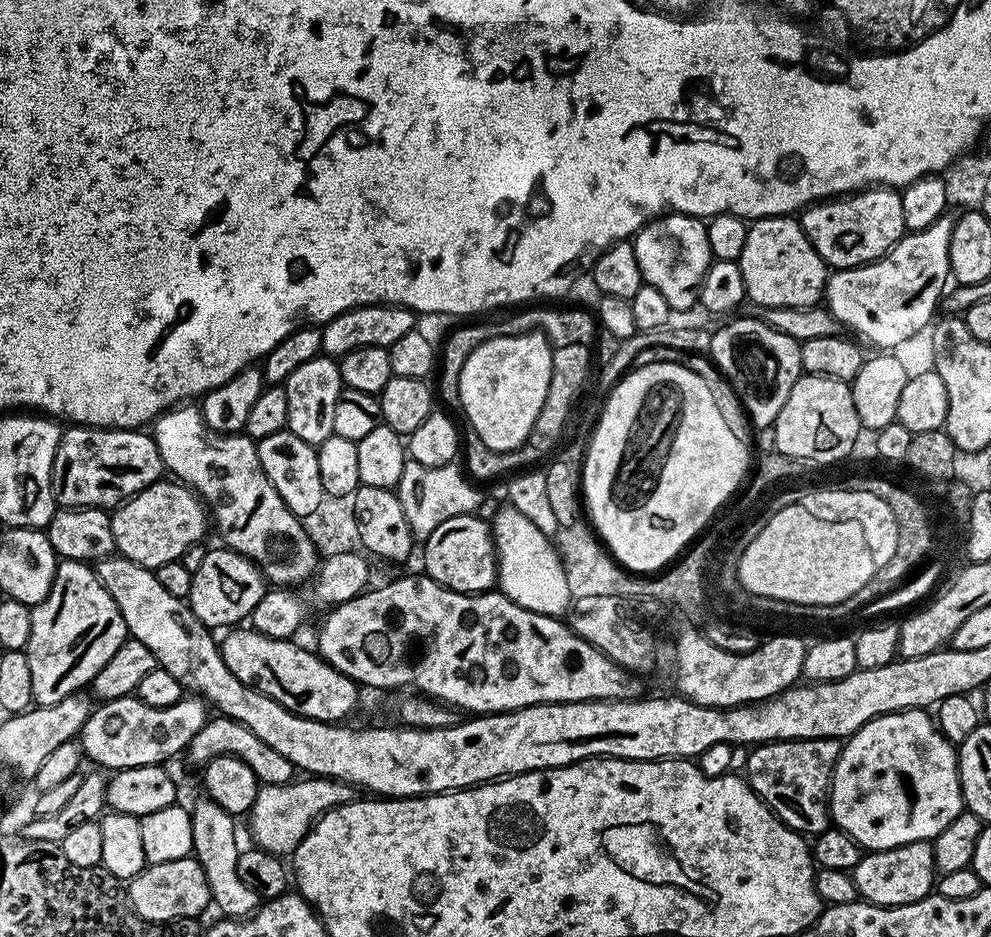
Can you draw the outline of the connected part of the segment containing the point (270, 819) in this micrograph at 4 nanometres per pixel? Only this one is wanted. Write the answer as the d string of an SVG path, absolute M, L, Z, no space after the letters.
M293 778L286 784L261 784L250 813L252 836L255 847L277 854L295 853L296 847L306 838L312 825L340 804L351 804L354 799L353 785L342 780L327 778Z

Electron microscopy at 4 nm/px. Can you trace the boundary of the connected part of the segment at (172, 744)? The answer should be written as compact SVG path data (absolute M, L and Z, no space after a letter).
M195 694L185 695L174 706L155 708L146 706L137 696L123 696L117 700L105 700L93 707L92 717L82 726L78 743L83 755L104 768L119 770L137 768L147 764L163 765L164 760L185 751L188 743L202 730L210 718L210 708Z

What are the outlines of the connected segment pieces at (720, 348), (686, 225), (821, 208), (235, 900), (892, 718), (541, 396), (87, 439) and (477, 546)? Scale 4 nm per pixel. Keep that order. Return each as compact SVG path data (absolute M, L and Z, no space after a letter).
M744 316L741 320L732 320L720 329L712 332L710 359L723 372L726 379L732 383L732 389L740 396L753 429L771 429L775 425L778 414L782 414L782 406L786 406L786 398L790 398L790 390L794 390L794 382L802 375L800 367L801 341L790 338L790 334L778 334L762 318L756 320L752 316Z
M677 212L657 216L636 233L631 246L638 258L643 283L659 290L666 302L670 302L673 313L697 307L700 283L713 261L708 226L701 217L683 216Z
M869 186L847 196L810 204L799 213L798 219L814 250L832 270L874 262L906 235L900 192L883 186Z
M201 798L196 805L191 805L192 829L194 830L194 842L192 843L192 855L206 870L206 882L210 886L212 904L220 907L219 915L224 918L247 918L260 907L262 898L238 878L238 858L242 851L242 844L236 841L237 821L218 802Z
M907 708L905 712L891 712L874 718L847 737L846 743L841 747L840 757L832 771L832 783L828 789L827 802L831 823L846 834L850 834L850 838L854 838L854 842L858 842L861 849L868 852L890 850L919 840L935 841L936 836L942 834L942 830L946 830L946 826L950 826L950 822L954 822L954 818L958 818L960 812L965 811L964 795L960 789L960 762L957 749L941 734L935 719L923 708Z
M531 332L521 336L503 336L488 340L466 362L459 365L460 404L464 407L464 416L475 436L490 450L496 452L514 452L526 444L527 436L536 426L538 410L546 402L546 390L550 390L550 370L552 369L552 350L546 337L540 332Z
M68 426L60 433L58 450L54 454L52 467L52 497L61 508L115 509L134 494L146 490L165 475L166 469L158 446L144 430L130 428L89 428Z
M480 514L446 518L446 522L442 522L442 526L438 526L438 530L434 530L434 534L430 534L428 539L423 541L422 548L424 548L423 571L431 580L438 582L442 587L469 594L487 592L497 587L496 541L492 535L489 521L483 520Z

